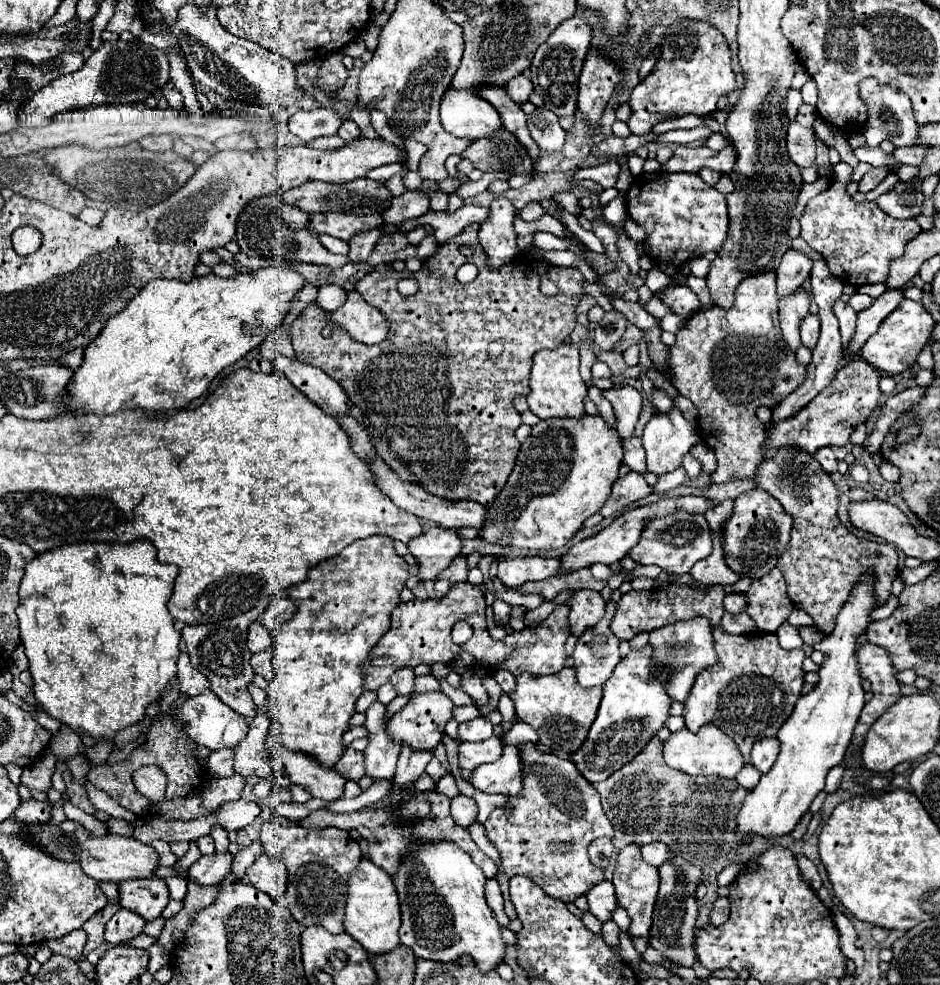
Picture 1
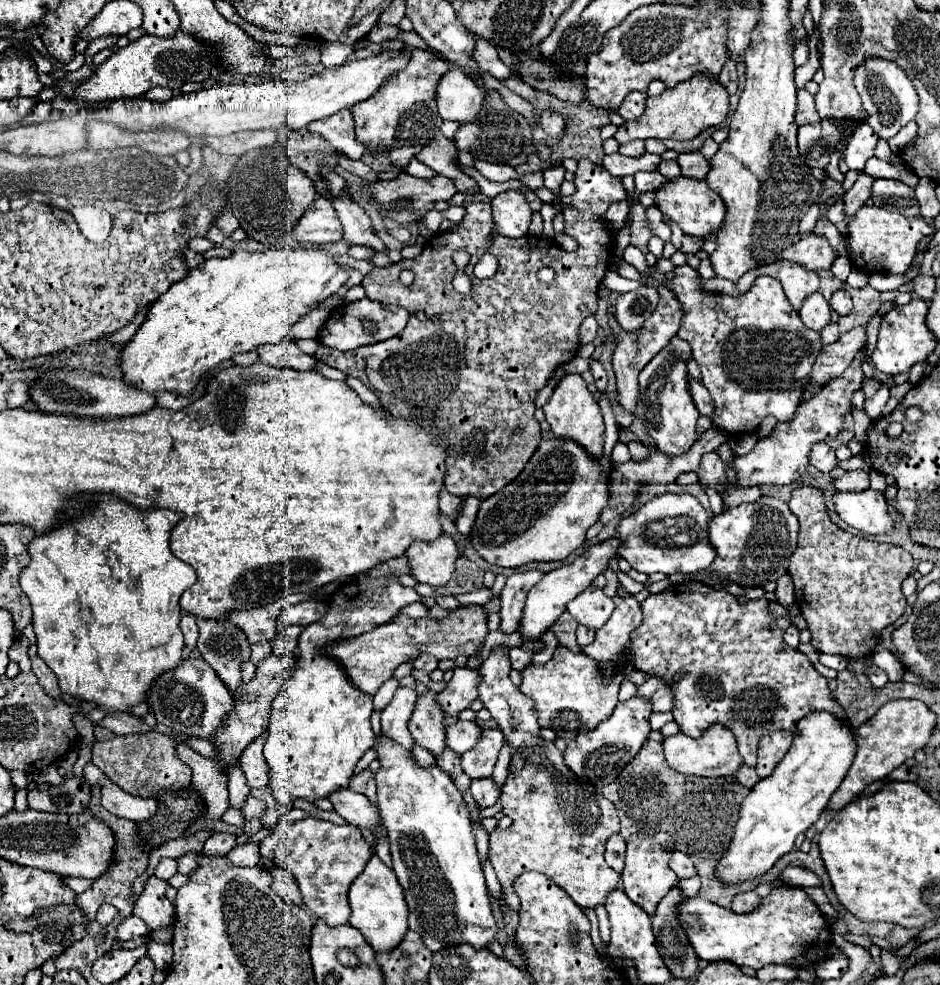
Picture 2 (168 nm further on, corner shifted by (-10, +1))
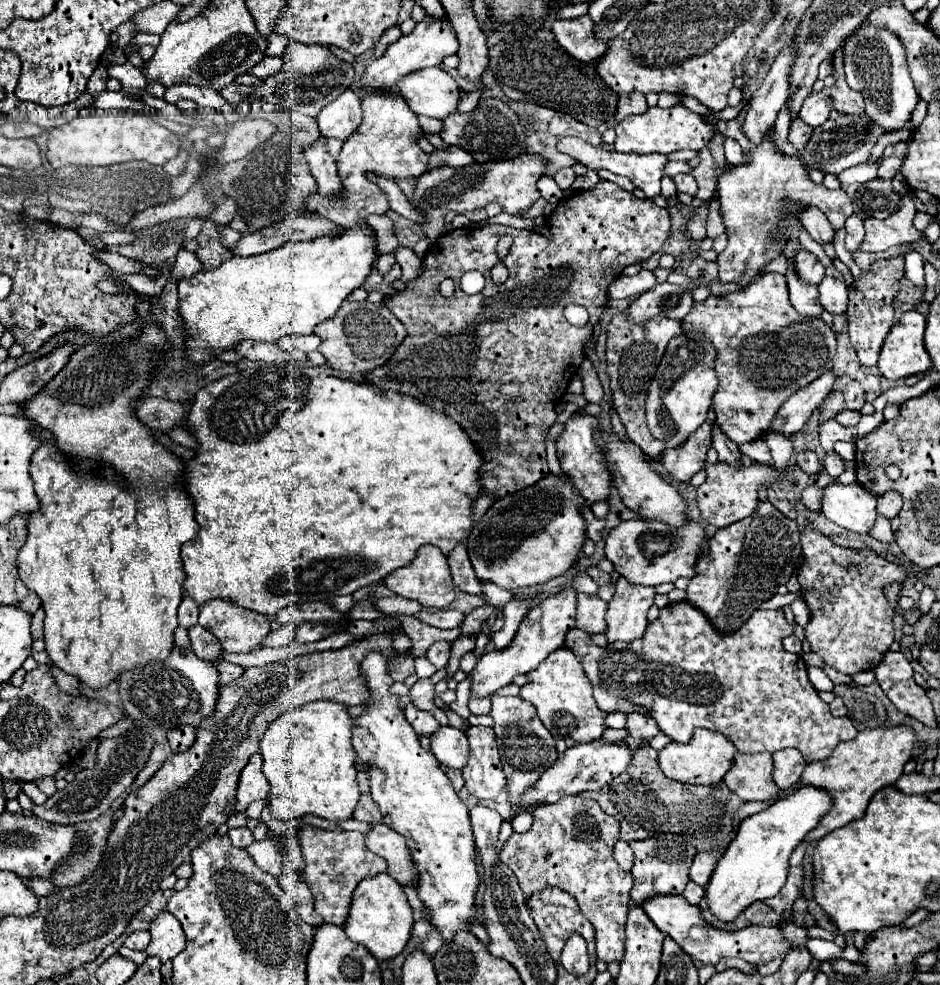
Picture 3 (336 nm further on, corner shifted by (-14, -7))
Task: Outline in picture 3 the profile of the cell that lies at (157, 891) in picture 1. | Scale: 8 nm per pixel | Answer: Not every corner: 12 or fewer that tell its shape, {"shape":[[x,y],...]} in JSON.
{"shape":[[161,912],[151,922],[147,956],[173,960],[185,948],[181,924]]}

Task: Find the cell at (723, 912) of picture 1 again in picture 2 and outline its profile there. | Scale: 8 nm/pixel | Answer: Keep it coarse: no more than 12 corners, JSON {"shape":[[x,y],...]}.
{"shape":[[755,892],[733,896],[731,910],[737,914],[751,912],[759,904]]}

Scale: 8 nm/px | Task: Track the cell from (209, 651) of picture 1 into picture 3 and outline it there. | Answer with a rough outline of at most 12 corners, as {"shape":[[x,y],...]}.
{"shape":[[189,628],[191,648],[199,658],[219,662],[221,646],[211,632]]}

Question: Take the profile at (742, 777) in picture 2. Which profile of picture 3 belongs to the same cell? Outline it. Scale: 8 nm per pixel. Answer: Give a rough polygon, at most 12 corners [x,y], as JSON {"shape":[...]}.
{"shape":[[741,754],[723,782],[741,800],[769,800],[771,754]]}

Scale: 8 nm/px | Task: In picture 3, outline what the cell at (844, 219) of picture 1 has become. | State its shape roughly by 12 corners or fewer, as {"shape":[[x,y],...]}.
{"shape":[[911,196],[885,220],[865,220],[861,250],[921,240]]}

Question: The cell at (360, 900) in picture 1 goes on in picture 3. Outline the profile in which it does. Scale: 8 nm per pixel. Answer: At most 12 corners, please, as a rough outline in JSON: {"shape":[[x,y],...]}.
{"shape":[[383,872],[353,892],[343,930],[377,960],[407,946],[415,912]]}

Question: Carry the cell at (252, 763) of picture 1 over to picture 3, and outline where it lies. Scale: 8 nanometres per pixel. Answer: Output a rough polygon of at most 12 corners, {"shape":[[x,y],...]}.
{"shape":[[251,756],[237,788],[235,812],[269,796],[261,756]]}

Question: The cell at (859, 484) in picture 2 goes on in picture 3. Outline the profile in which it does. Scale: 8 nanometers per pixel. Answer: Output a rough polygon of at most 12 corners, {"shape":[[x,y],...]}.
{"shape":[[816,485],[807,487],[801,502],[811,511],[821,511],[823,490]]}

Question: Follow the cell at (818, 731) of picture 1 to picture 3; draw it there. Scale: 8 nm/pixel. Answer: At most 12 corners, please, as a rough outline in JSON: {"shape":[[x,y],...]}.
{"shape":[[803,786],[745,818],[705,888],[733,922],[777,896],[829,808]]}

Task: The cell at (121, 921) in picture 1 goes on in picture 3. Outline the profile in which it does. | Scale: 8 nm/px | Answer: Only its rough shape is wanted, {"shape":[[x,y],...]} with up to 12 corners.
{"shape":[[131,932],[125,946],[131,950],[145,950],[149,932]]}

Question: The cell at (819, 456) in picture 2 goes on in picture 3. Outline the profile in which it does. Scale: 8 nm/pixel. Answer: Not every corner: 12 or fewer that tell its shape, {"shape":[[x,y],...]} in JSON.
{"shape":[[805,448],[797,454],[797,466],[807,474],[817,474],[819,458]]}

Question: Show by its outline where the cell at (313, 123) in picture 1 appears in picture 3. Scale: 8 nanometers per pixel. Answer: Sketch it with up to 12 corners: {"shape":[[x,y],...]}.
{"shape":[[345,90],[321,110],[327,138],[349,138],[361,124],[361,104]]}

